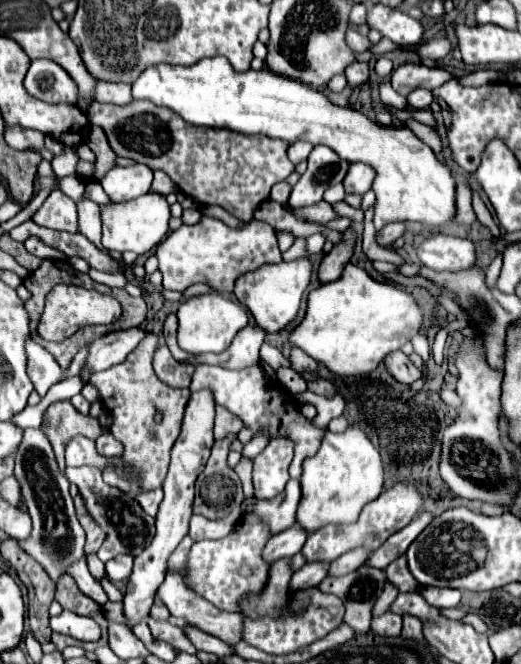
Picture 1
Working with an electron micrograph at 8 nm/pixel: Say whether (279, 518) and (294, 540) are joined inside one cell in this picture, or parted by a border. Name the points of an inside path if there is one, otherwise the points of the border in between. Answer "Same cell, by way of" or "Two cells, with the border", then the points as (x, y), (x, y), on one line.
Two cells, with the border (271, 535), (278, 534), (278, 532), (281, 532), (282, 530), (285, 530), (286, 528), (289, 528), (290, 526), (293, 526), (296, 523)

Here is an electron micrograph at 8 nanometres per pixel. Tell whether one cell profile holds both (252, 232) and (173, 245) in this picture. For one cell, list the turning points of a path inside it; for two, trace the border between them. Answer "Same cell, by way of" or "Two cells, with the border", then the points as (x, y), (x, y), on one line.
Same cell, by way of (199, 245)

